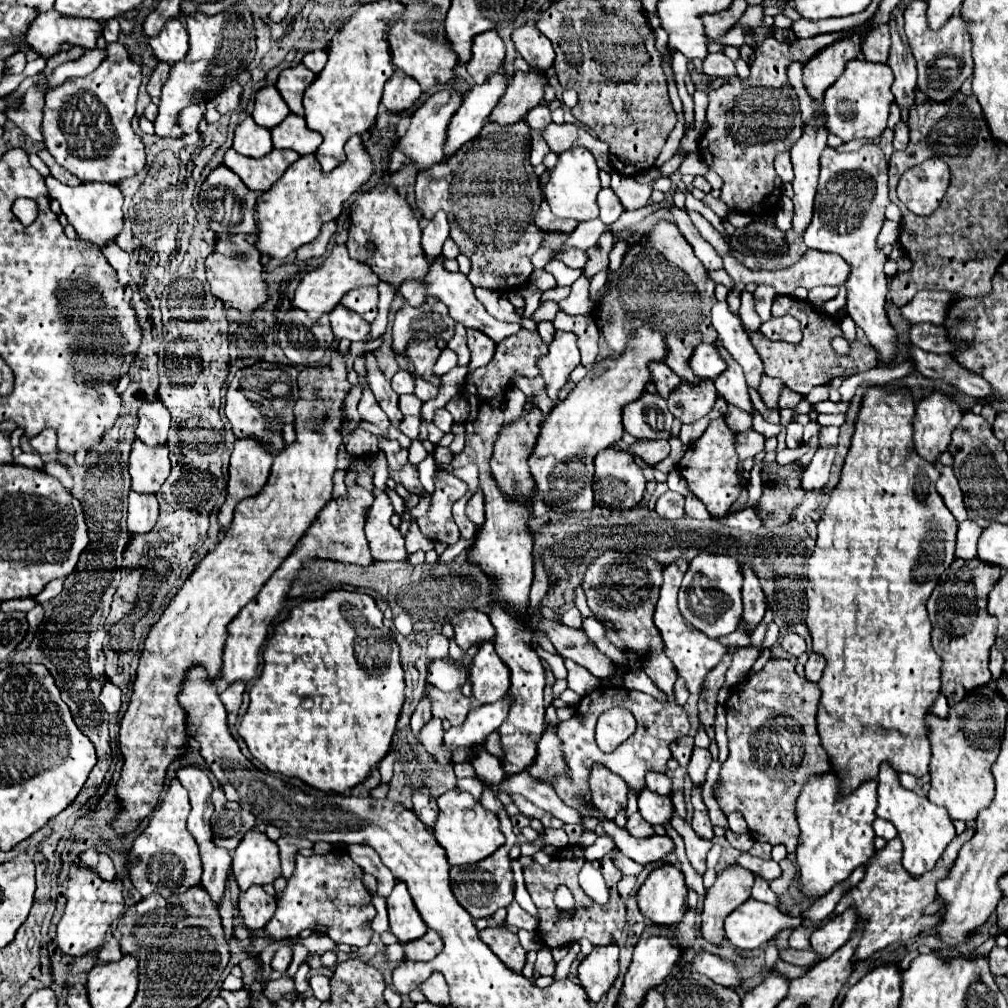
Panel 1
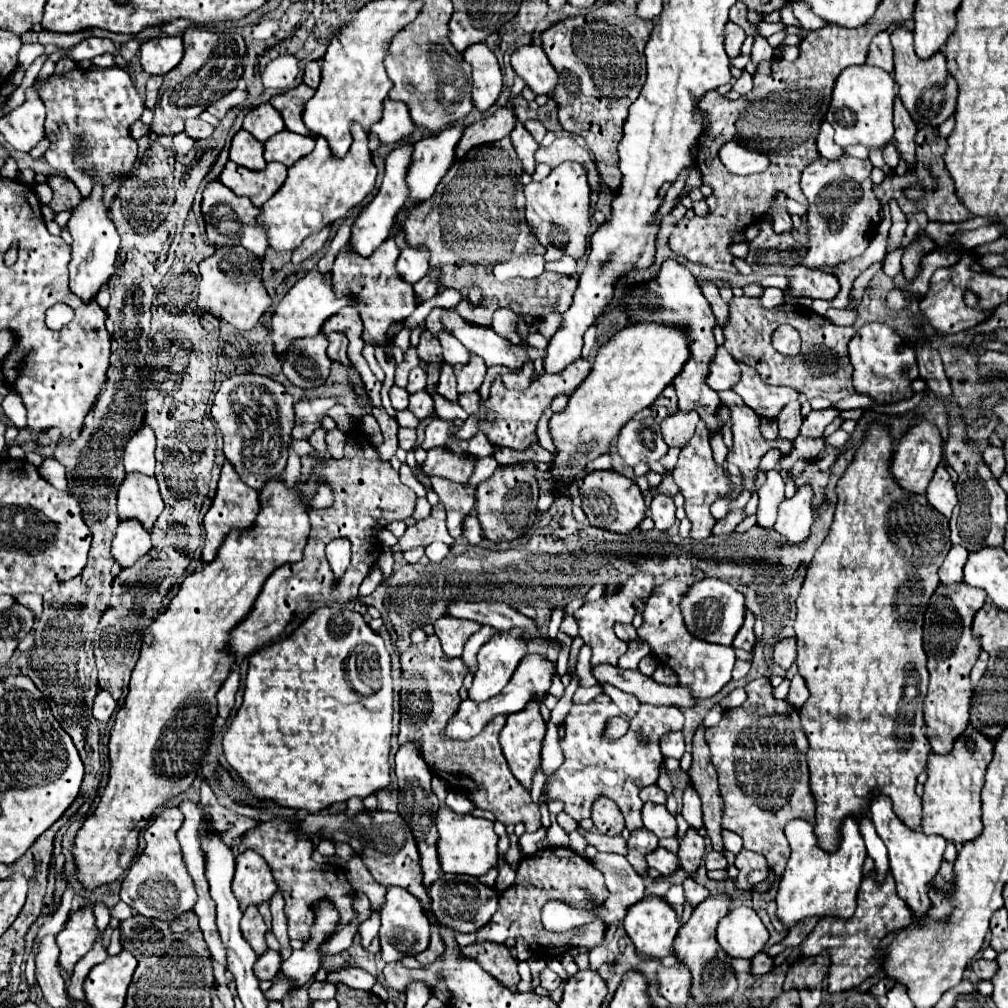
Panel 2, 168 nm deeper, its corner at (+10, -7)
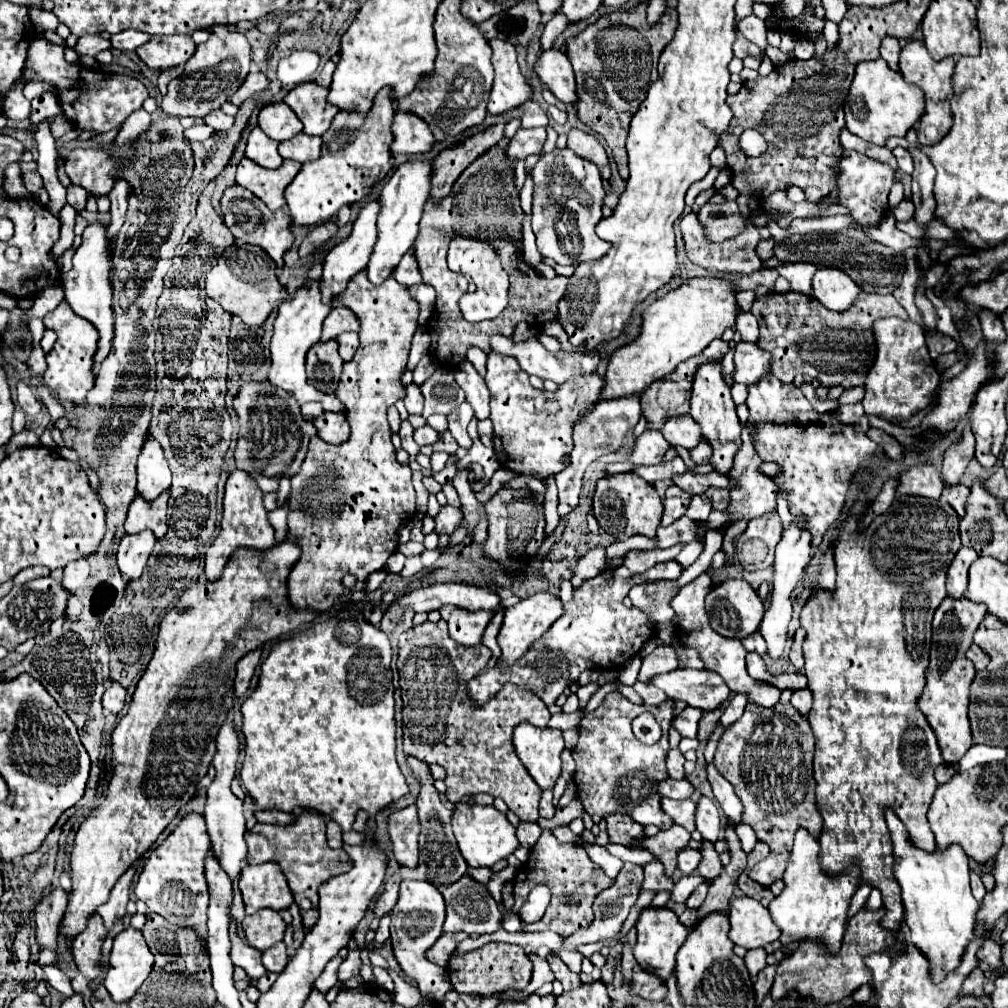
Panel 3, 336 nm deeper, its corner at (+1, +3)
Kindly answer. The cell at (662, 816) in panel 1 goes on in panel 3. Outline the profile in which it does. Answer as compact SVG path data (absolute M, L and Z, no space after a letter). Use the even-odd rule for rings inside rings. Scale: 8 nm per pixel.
M662 798L662 810L674 820L674 824L684 826L686 830L694 830L694 810L696 804L692 800L670 800Z

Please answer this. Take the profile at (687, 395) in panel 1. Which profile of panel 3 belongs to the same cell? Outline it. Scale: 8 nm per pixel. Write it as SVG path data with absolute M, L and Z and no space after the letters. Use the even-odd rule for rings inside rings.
M690 414L668 418L668 422L662 428L662 434L664 438L668 438L670 446L684 446L688 450L696 446L702 438L700 424L694 418L690 418Z

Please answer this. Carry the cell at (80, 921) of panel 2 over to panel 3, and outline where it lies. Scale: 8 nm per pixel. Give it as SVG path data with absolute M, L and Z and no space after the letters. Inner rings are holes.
M92 914L88 918L86 928L74 938L72 942L72 956L78 970L88 978L98 976L98 962L100 962L100 948L106 938L106 930L102 924L100 914Z

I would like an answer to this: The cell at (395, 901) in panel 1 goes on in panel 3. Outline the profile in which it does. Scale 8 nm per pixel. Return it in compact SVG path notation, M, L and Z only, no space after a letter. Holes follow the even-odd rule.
M404 880L400 884L400 896L392 910L392 926L390 926L390 940L392 940L392 952L396 962L400 964L402 972L414 980L424 1000L440 1002L444 994L452 988L448 982L448 970L442 966L432 964L426 958L426 952L432 948L432 944L440 938L444 924L444 898L442 894L430 884L430 882L416 882L416 880Z

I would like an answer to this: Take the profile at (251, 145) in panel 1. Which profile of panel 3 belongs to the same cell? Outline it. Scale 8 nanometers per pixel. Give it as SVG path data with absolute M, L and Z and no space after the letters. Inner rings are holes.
M252 128L246 142L246 158L254 160L264 168L278 168L282 156L278 154L278 142L268 138L260 128Z

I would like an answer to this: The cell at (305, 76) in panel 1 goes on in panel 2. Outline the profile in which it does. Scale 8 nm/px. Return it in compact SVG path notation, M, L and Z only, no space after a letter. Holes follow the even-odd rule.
M299 84L275 98L271 98L271 106L275 110L279 110L279 114L285 120L285 128L303 136L311 136L317 138L305 124L303 124L303 108L307 104L307 100L315 94L313 88L309 88L307 84Z

